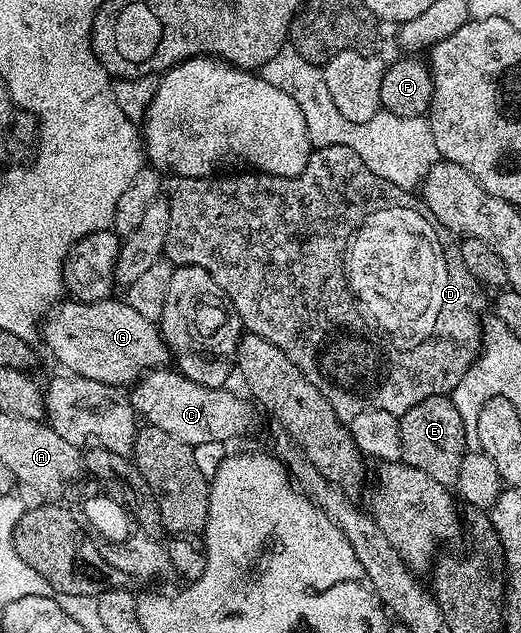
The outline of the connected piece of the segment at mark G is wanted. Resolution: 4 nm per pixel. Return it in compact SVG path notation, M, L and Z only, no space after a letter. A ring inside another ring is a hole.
M111 297L95 303L66 302L59 302L58 306L46 316L40 327L40 339L41 342L46 342L47 349L66 366L63 368L67 372L122 389L125 388L125 383L133 385L143 373L161 368L165 364L162 363L165 359L167 362L168 346L162 340L159 324L142 317L121 298Z

